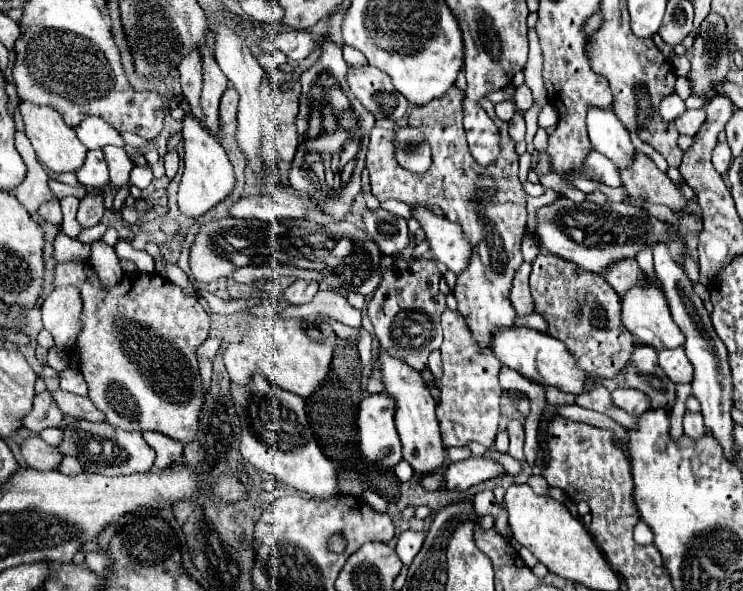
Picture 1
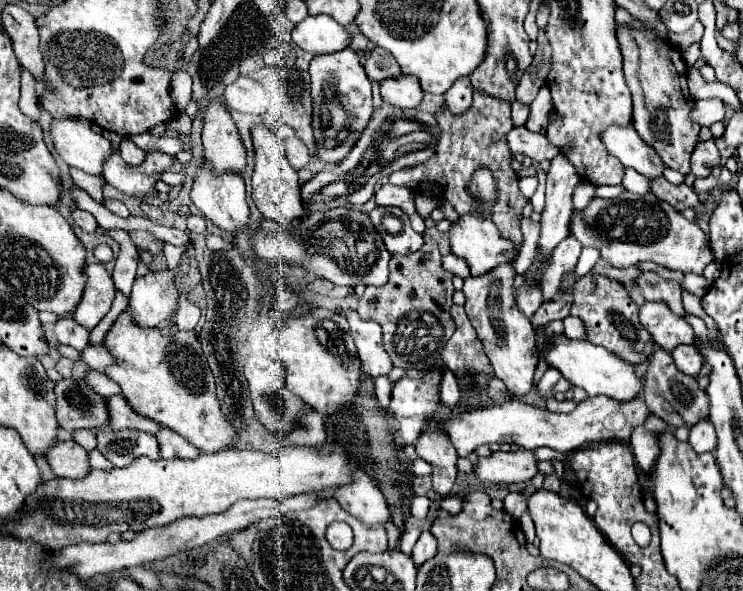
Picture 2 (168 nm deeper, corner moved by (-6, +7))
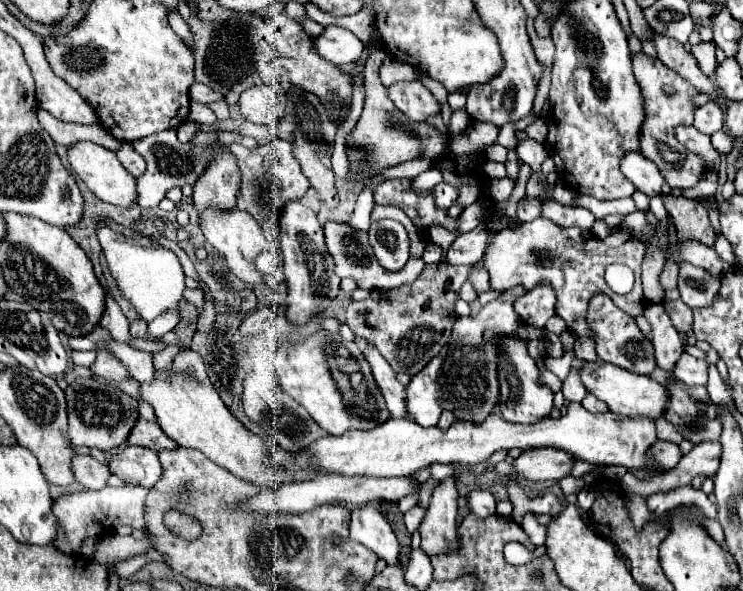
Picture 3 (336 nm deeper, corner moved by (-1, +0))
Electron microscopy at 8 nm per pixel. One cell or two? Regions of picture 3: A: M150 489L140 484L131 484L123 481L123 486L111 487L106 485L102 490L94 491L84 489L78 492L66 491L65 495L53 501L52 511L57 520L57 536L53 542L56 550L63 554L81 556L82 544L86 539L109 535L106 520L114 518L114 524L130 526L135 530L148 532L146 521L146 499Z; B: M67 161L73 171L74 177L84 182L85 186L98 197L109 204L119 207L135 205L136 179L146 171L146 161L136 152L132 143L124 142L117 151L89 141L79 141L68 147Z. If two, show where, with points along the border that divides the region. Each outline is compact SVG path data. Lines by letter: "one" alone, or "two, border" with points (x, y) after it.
A: one
B: two, border (115, 151), (115, 156), (119, 162), (135, 177)

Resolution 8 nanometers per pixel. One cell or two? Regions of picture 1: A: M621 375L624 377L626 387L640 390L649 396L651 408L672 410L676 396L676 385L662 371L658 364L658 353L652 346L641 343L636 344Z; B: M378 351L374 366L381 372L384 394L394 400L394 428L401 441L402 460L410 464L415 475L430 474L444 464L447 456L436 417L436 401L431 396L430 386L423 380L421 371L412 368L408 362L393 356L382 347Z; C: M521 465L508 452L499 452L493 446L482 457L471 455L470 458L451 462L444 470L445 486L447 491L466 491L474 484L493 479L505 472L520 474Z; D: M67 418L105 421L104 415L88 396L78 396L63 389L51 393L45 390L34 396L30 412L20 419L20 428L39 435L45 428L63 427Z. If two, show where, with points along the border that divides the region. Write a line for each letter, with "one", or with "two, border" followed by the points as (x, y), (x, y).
A: one
B: one
C: two, border (483, 457), (496, 461), (506, 471)
D: two, border (51, 393), (50, 396), (53, 402), (66, 418)

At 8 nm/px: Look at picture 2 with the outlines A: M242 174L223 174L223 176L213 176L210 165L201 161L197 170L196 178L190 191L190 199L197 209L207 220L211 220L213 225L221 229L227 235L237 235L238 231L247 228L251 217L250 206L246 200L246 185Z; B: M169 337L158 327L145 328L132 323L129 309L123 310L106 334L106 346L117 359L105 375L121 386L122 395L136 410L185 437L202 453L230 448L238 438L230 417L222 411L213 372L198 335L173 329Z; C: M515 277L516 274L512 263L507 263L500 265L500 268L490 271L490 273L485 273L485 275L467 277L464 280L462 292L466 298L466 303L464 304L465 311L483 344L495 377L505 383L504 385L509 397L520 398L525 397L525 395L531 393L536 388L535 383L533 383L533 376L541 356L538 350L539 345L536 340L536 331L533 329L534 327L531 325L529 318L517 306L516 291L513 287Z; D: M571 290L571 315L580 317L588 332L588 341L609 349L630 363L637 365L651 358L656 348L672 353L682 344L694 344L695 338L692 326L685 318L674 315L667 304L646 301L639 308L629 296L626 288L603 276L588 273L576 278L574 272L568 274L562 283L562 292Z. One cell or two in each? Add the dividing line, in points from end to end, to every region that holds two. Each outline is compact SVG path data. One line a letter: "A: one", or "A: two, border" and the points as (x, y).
A: one
B: one
C: one
D: two, border (639, 308), (638, 319), (657, 346)

